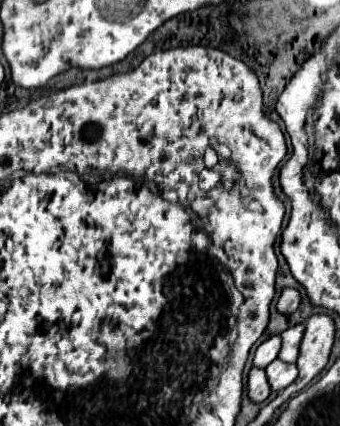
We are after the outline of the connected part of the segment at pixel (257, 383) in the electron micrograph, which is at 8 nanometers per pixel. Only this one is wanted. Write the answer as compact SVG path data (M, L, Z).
M252 368L248 374L248 396L254 402L264 402L270 396L270 386L264 368Z

